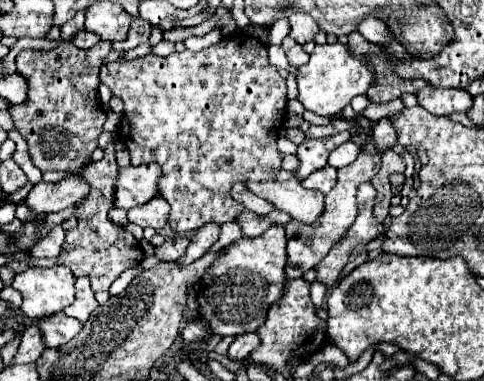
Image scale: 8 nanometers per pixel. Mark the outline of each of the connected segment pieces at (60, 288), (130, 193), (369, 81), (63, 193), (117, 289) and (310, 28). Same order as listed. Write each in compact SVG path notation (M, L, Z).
M29 267L15 275L13 287L21 291L21 311L27 317L49 317L63 311L75 299L75 277L69 267Z
M157 163L119 169L115 207L131 209L137 205L145 205L147 201L157 197L161 175L163 173Z
M341 43L317 45L311 53L309 63L299 67L297 99L303 103L305 109L309 109L317 115L333 117L335 113L345 109L355 95L365 95L369 91L369 87L375 83L375 79L377 79L377 75L373 71L369 55L365 55L363 59L357 59L355 55L351 55L347 45L341 45Z
M69 175L59 183L37 183L25 197L25 205L35 213L53 213L75 207L89 195L89 183L79 175Z
M137 265L137 267L133 267L133 269L129 269L129 271L125 271L113 285L111 285L111 289L109 289L109 293L111 295L119 295L129 283L131 283L131 279L135 277L135 275L139 275L143 271L143 267L141 265Z
M295 11L289 15L289 23L291 23L291 33L289 37L293 37L297 43L307 43L307 41L313 41L315 35L319 33L319 25L315 23L315 19L307 13L301 13L301 11Z

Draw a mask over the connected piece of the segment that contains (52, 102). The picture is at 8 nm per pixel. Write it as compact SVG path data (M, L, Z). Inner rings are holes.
M101 39L89 49L77 49L61 41L61 45L49 53L23 50L16 57L17 71L29 83L29 99L25 105L13 105L9 113L15 121L15 129L27 141L31 161L37 169L79 173L91 163L91 153L97 149L97 137L103 133L105 123L105 111L97 95L97 71L109 53L111 43Z

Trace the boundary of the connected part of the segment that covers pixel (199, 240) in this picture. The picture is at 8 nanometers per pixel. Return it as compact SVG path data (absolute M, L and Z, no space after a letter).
M205 223L191 237L191 243L187 247L187 253L185 253L185 257L179 259L179 263L193 263L195 259L199 259L219 239L219 233L221 233L221 225L217 225L217 223Z

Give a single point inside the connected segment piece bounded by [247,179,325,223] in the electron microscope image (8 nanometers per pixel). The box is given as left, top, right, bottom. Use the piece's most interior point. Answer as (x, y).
(306, 205)

